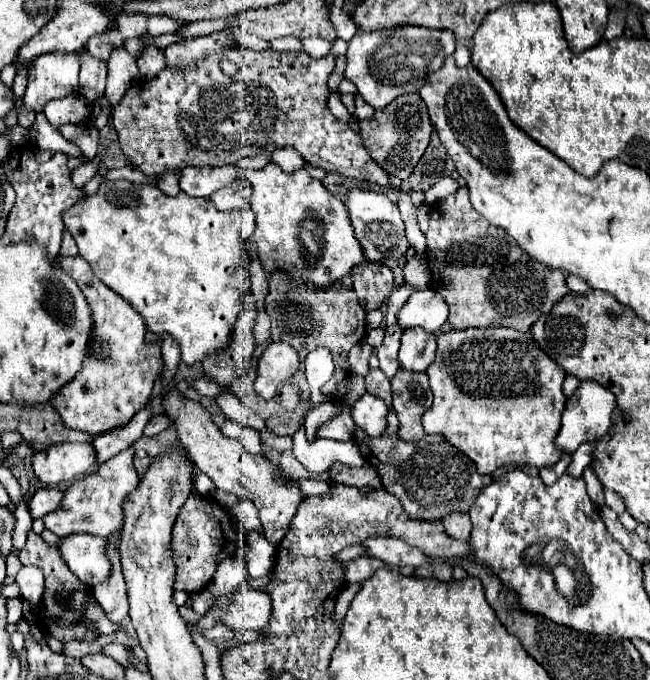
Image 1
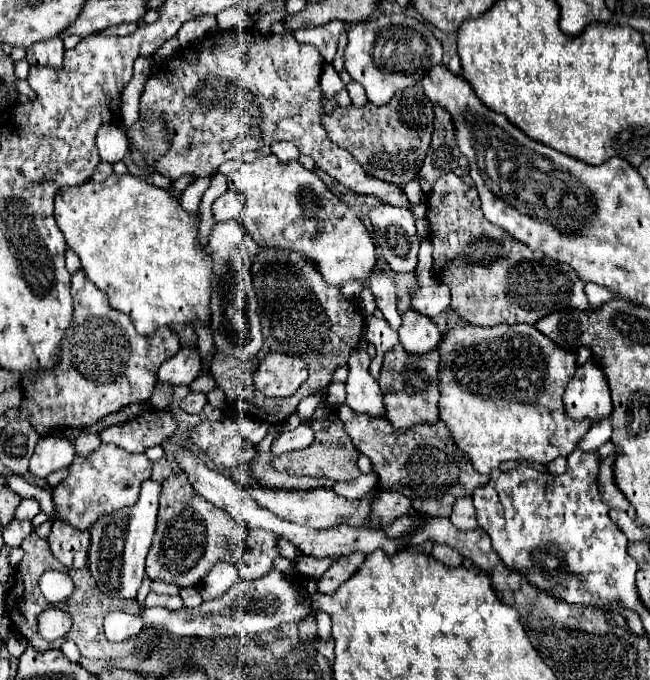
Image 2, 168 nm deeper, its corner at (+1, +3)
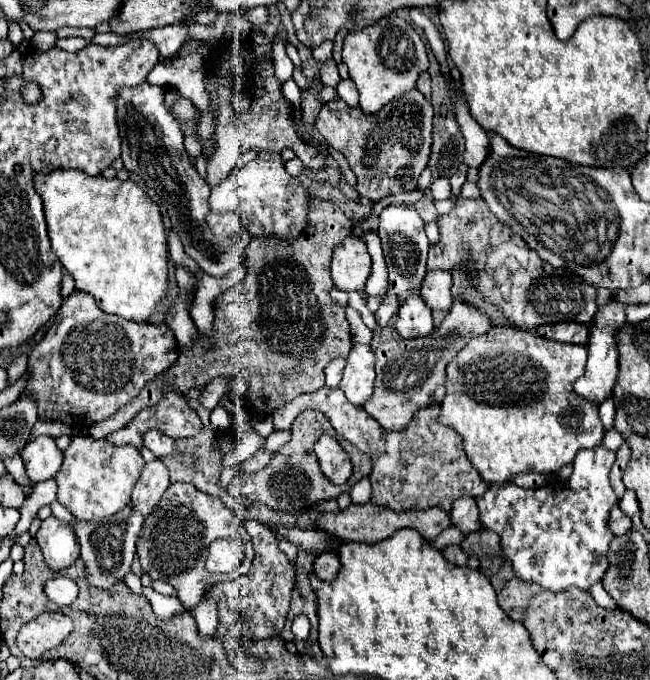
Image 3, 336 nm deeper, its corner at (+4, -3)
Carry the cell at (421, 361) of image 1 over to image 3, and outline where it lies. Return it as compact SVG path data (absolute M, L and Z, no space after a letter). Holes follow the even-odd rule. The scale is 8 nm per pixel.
M411 294L401 304L397 312L395 328L401 334L401 338L421 338L433 330L431 308L423 302L423 296Z

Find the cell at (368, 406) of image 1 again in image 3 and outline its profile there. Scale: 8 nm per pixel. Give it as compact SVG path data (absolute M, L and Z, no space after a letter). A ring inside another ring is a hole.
M353 344L347 366L343 370L343 380L339 388L345 392L347 400L353 406L365 404L373 394L373 380L375 380L375 354L367 344Z

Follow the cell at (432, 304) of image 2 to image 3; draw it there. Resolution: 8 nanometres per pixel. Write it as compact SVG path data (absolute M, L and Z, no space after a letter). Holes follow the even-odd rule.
M449 270L427 272L419 292L431 310L449 310L451 308L451 304L453 304L451 282L453 282L453 274Z

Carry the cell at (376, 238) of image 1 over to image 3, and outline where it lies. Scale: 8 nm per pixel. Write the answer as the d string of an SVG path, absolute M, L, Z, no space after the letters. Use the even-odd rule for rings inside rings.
M387 206L387 208L383 208L383 212L379 216L377 232L381 236L385 262L387 262L387 270L389 270L389 294L395 296L399 292L413 290L413 288L421 286L421 282L427 274L425 262L427 262L427 250L429 250L425 222L421 220L421 216L411 208Z

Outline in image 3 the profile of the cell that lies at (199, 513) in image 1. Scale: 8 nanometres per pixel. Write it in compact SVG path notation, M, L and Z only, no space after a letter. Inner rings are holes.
M177 482L165 490L165 496L159 500L157 508L153 508L145 518L137 540L137 556L141 560L143 572L147 572L153 580L165 580L167 584L171 584L177 590L181 604L191 612L197 602L201 602L207 584L229 582L249 572L253 546L241 520L219 498L199 492L191 484ZM217 538L241 538L245 542L245 558L243 562L239 562L239 568L229 574L209 574L205 570L207 548Z

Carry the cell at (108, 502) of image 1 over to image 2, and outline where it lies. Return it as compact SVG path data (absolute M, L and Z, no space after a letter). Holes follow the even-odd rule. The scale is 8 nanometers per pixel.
M102 444L88 458L82 458L76 454L76 460L70 466L70 474L52 490L52 500L54 500L54 508L56 508L54 518L68 522L70 526L74 526L78 530L90 530L98 522L100 516L120 510L124 506L132 506L136 502L136 498L140 496L142 482L150 478L150 472L152 472L152 462L144 454L130 454L124 448L114 446L114 444Z

